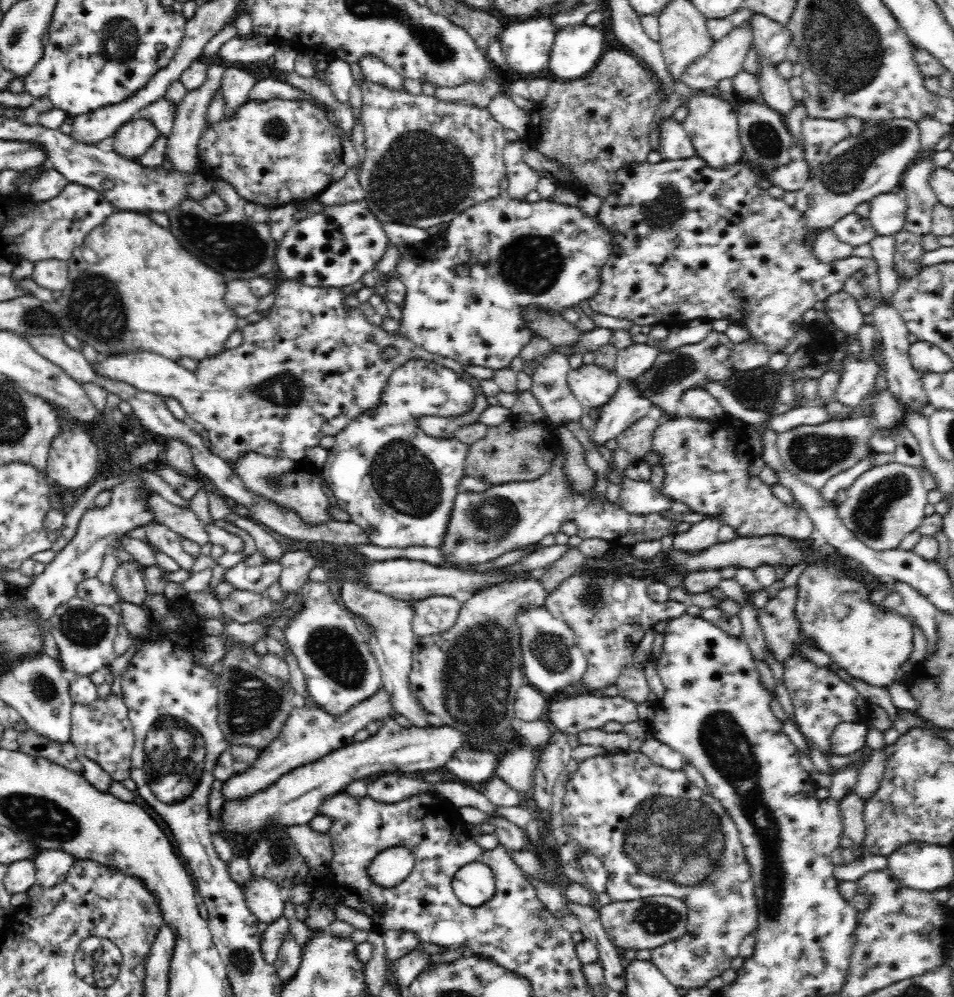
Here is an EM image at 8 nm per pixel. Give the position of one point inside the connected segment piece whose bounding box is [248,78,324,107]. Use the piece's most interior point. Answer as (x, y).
(265, 89)

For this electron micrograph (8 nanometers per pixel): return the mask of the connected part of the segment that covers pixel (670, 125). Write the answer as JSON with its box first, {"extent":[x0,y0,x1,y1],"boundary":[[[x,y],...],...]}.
{"extent":[659,117,696,159],"boundary":[[[673,117],[660,120],[659,153],[665,159],[685,159],[696,154],[694,145],[683,127],[683,123]]]}

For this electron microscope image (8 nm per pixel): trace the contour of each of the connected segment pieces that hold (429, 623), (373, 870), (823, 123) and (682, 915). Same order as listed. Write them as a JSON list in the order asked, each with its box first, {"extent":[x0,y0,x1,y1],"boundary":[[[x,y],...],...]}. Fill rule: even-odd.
[{"extent":[411,596,462,636],"boundary":[[[430,596],[415,604],[411,627],[416,636],[442,634],[454,626],[462,602],[452,596]]]},{"extent":[367,846,415,888],"boundary":[[[404,846],[388,847],[372,860],[367,873],[377,886],[393,888],[410,876],[415,861],[414,855],[408,848]]]},{"extent":[802,116,849,168],"boundary":[[[806,116],[802,121],[802,134],[806,161],[810,167],[817,168],[833,146],[848,138],[849,130],[843,120]]]},{"extent":[598,896,688,950],"boundary":[[[650,896],[636,900],[614,901],[598,907],[600,923],[608,939],[626,950],[652,950],[682,936],[687,929],[688,909],[681,900],[670,896]]]}]

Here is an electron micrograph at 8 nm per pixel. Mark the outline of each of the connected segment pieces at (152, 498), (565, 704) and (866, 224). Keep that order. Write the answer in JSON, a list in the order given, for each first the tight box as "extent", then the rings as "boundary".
[{"extent":[148,491,209,547],"boundary":[[[153,491],[148,496],[148,509],[154,511],[156,520],[169,526],[174,532],[181,534],[183,538],[196,542],[201,547],[209,543],[205,525],[202,524],[192,509],[174,505]]]},{"extent":[546,692,638,736],"boundary":[[[582,692],[563,696],[562,699],[552,701],[547,708],[546,717],[552,723],[555,730],[562,731],[569,736],[574,736],[579,732],[590,729],[602,729],[607,722],[620,722],[623,725],[626,722],[636,722],[638,720],[638,711],[636,711],[637,702],[629,697],[605,697],[598,693]]]},{"extent":[832,212,877,247],"boundary":[[[856,212],[840,217],[833,224],[832,231],[838,239],[853,247],[868,244],[877,235],[870,219],[861,217]]]}]

